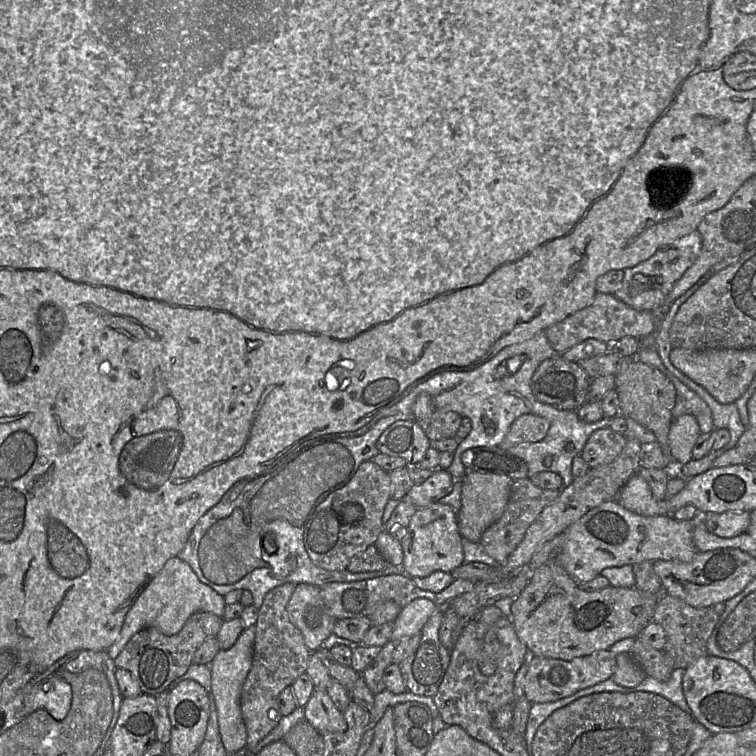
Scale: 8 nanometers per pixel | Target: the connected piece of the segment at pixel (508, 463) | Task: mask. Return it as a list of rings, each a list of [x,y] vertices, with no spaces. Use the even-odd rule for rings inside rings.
[[[478,446],[465,450],[461,455],[466,468],[466,474],[470,470],[482,473],[497,473],[510,477],[513,480],[528,478],[528,467],[524,459],[513,454],[509,449],[500,446]]]

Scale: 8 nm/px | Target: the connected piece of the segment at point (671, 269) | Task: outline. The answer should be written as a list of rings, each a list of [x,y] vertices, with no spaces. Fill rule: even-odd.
[[[698,230],[678,239],[677,241],[659,248],[650,258],[638,265],[624,269],[622,287],[613,295],[625,304],[636,310],[658,310],[663,305],[666,297],[674,284],[683,276],[689,267],[696,261],[702,249],[701,234]],[[633,279],[644,284],[637,295],[630,295],[630,284]]]

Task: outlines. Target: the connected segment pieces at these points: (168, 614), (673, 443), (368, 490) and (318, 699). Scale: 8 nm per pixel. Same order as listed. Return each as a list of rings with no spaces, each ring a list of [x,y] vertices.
[[[175,556],[165,563],[138,596],[126,614],[119,638],[108,651],[117,656],[133,635],[149,627],[154,627],[168,636],[177,634],[187,620],[197,612],[213,613],[222,618],[225,606],[224,596],[200,582],[191,567]]]
[[[684,414],[671,423],[668,443],[669,457],[674,465],[692,460],[692,449],[701,434],[699,424],[692,414]]]
[[[371,459],[360,464],[351,480],[318,504],[304,527],[304,544],[311,560],[319,567],[339,571],[357,554],[375,544],[384,529],[382,520],[391,498],[389,473]]]
[[[314,690],[304,706],[305,719],[318,731],[342,733],[347,723],[342,712],[333,704],[326,691]]]

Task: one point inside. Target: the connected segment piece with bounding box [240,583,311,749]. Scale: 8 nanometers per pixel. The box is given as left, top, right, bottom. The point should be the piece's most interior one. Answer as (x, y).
(280, 656)

